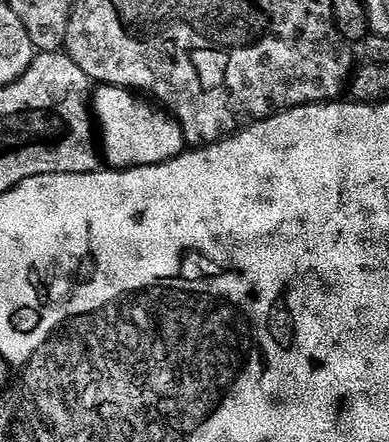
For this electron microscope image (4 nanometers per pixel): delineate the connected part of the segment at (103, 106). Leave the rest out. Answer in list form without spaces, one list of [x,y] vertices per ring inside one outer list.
[[[99,86],[94,89],[95,92],[95,116],[99,119],[99,128],[103,131],[103,150],[101,146],[101,156],[108,160],[115,168],[131,168],[130,170],[144,170],[151,169],[156,166],[164,165],[168,161],[174,160],[176,156],[184,155],[185,152],[185,141],[183,138],[183,128],[179,124],[179,121],[172,118],[166,111],[158,110],[159,112],[154,112],[149,105],[146,104],[148,101],[146,99],[140,98],[134,91],[128,90],[126,88],[112,88],[110,86]]]

